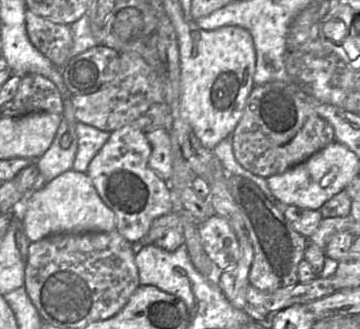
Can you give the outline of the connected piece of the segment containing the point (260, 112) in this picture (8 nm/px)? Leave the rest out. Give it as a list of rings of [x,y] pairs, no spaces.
[[[271,81],[254,86],[231,136],[234,156],[239,164],[264,178],[281,174],[304,162],[335,140],[331,124],[318,115],[307,102],[306,94],[291,81]]]

